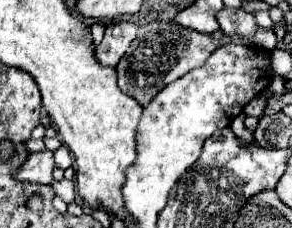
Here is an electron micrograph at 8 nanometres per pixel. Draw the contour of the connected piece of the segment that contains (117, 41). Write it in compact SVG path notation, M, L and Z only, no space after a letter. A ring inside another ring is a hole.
M113 20L105 28L105 38L97 46L97 60L103 66L117 66L131 40L137 36L137 24L131 20Z

